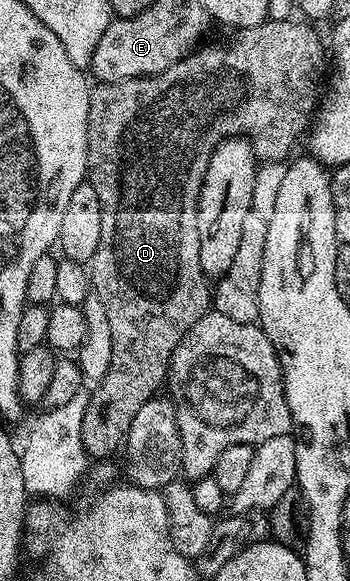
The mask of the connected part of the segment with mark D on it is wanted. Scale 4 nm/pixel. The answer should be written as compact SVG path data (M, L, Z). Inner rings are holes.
M288 18L269 20L258 24L254 28L239 31L228 42L228 46L210 46L197 49L188 57L170 64L157 74L145 78L131 78L117 82L97 81L88 92L88 172L86 181L92 185L94 192L98 192L98 204L102 204L102 240L98 240L98 252L94 252L90 263L90 286L102 300L106 308L106 316L110 320L110 336L114 340L114 352L110 356L110 368L100 382L95 383L94 389L88 394L86 416L82 416L82 444L89 459L108 460L113 457L116 449L125 445L130 424L134 424L134 415L142 409L142 404L150 400L157 393L156 390L165 385L168 376L168 366L172 363L174 348L186 336L192 325L210 310L210 282L202 272L202 260L198 256L198 200L200 189L206 176L206 168L210 164L210 156L216 151L219 142L226 138L247 138L252 151L261 163L284 162L287 154L296 146L296 141L309 129L315 115L318 99L322 94L322 79L326 74L326 46L320 43L316 35L315 25L307 21L291 22Z

